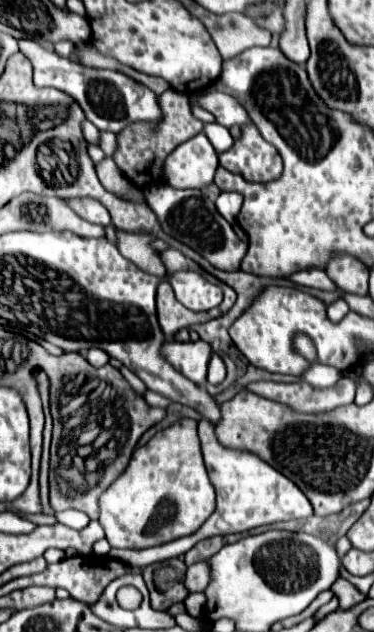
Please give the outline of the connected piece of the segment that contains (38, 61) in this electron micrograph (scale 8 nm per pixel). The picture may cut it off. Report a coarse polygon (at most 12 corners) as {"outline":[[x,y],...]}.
{"outline":[[18,46],[35,87],[69,93],[99,131],[163,119],[157,95],[119,71]]}

